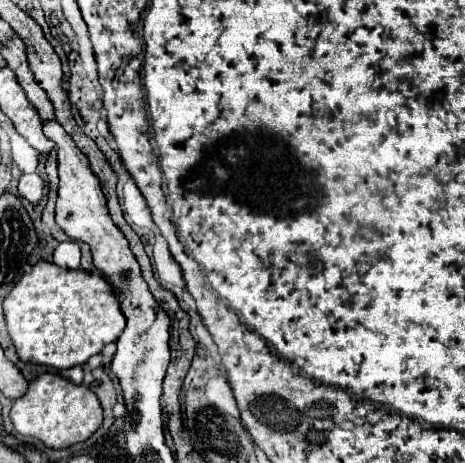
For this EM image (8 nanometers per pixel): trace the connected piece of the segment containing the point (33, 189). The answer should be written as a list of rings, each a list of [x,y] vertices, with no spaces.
[[[22,174],[20,184],[18,184],[20,194],[28,200],[28,202],[40,202],[42,200],[42,192],[44,192],[44,180],[38,174]]]

